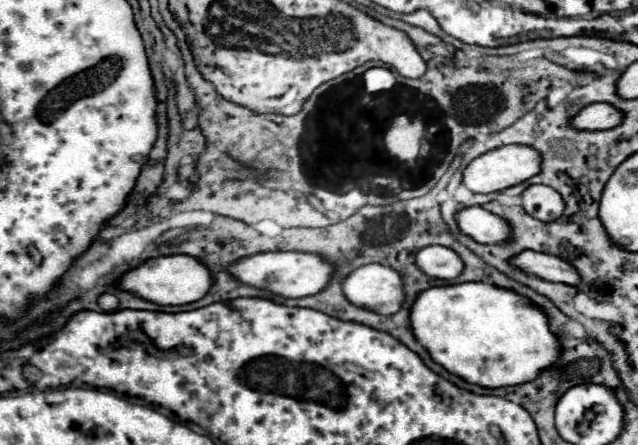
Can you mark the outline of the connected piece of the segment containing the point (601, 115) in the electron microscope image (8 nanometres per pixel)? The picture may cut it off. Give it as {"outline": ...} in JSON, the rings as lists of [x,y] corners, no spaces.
{"outline":[[[589,104],[581,108],[571,120],[569,126],[575,130],[607,130],[621,124],[621,112],[611,104]]]}

